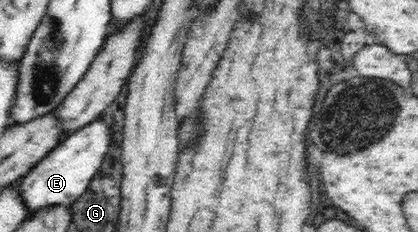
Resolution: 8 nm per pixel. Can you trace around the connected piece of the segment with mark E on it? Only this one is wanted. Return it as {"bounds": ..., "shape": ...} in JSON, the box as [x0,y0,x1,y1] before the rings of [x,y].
{"bounds":[18,116,113,215],"shape":[[[100,116],[87,127],[65,136],[43,160],[39,160],[31,172],[18,182],[19,195],[29,215],[51,206],[70,206],[71,202],[76,202],[97,174],[112,138],[113,131],[109,123]]]}

